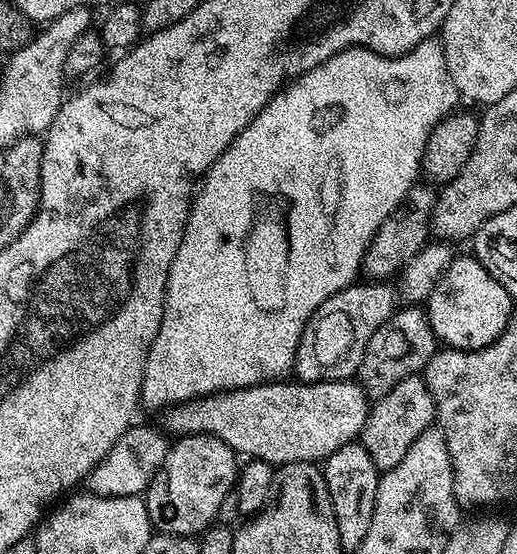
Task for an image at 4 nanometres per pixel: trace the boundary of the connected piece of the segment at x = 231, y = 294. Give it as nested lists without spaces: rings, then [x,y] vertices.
[[[437,37],[426,38],[408,53],[397,56],[377,54],[365,48],[342,50],[336,56],[324,60],[324,64],[283,86],[274,95],[274,99],[252,119],[248,128],[244,128],[244,132],[232,140],[230,147],[215,160],[197,187],[194,200],[190,203],[184,240],[176,252],[168,276],[160,332],[144,364],[141,405],[145,409],[147,406],[150,410],[161,412],[194,398],[207,398],[222,390],[239,390],[259,386],[262,382],[285,379],[294,369],[294,357],[308,320],[316,308],[324,304],[324,300],[355,285],[357,278],[354,277],[359,277],[366,249],[376,236],[380,224],[384,224],[384,220],[388,220],[388,216],[392,216],[392,212],[396,212],[405,203],[410,197],[410,189],[419,181],[425,146],[434,126],[455,113],[457,102],[460,102],[460,95],[448,74],[445,50]]]

